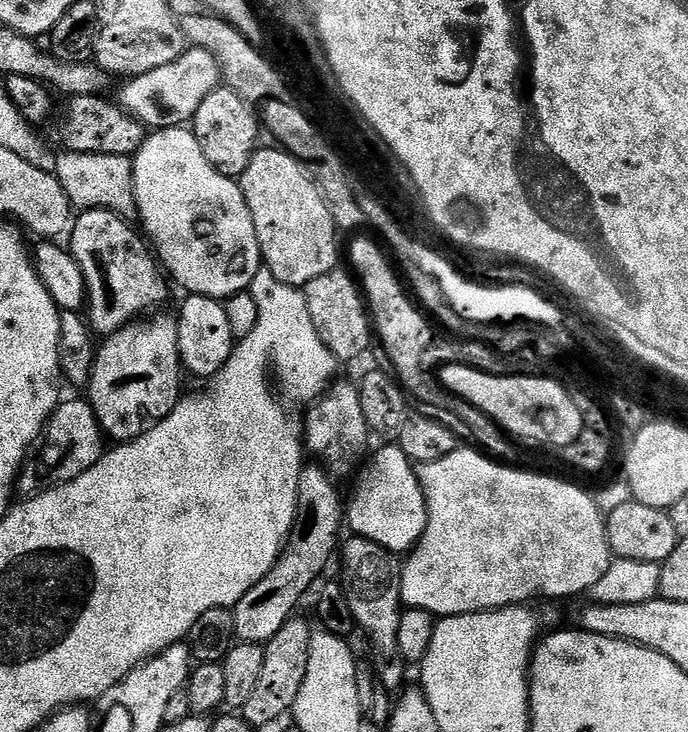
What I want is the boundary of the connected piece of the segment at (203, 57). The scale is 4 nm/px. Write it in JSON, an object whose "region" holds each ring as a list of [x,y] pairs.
{"region":[[[188,46],[185,47],[184,53],[174,62],[166,62],[166,66],[158,66],[146,74],[131,77],[125,84],[128,85],[121,90],[118,103],[120,107],[126,109],[130,115],[134,118],[138,118],[138,122],[142,122],[145,129],[157,130],[184,126],[189,122],[195,121],[196,115],[198,114],[198,106],[202,106],[202,102],[206,102],[206,98],[213,90],[221,87],[222,77],[220,62],[216,53],[211,52],[208,48]]]}

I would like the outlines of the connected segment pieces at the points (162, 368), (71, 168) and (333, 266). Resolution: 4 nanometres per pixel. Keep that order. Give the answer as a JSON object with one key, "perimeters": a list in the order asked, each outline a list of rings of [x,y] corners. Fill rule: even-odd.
{"perimeters":[[[[152,314],[147,318],[141,318],[131,324],[127,324],[125,328],[120,328],[113,336],[107,337],[99,345],[96,353],[96,361],[92,364],[92,376],[86,385],[86,399],[92,405],[94,414],[98,418],[100,428],[104,431],[105,437],[112,442],[127,442],[136,440],[142,434],[146,434],[146,430],[150,430],[154,426],[158,426],[158,422],[162,422],[162,418],[166,418],[174,410],[174,406],[180,401],[182,389],[180,389],[180,376],[182,377],[182,365],[180,362],[180,351],[178,350],[178,330],[176,329],[176,316],[160,316],[164,314]]],[[[62,152],[57,155],[54,175],[63,190],[66,191],[68,200],[77,209],[110,209],[125,218],[131,217],[137,211],[132,182],[133,159],[131,157]]],[[[261,147],[256,151],[254,158],[250,158],[250,166],[246,166],[246,170],[238,178],[238,183],[246,198],[250,218],[254,218],[254,234],[258,238],[260,259],[267,275],[278,278],[278,282],[286,286],[302,290],[307,284],[314,282],[314,278],[322,278],[322,274],[337,271],[339,264],[336,263],[340,256],[342,260],[342,248],[336,245],[338,223],[331,206],[313,179],[313,173],[284,148],[273,147]]]]}

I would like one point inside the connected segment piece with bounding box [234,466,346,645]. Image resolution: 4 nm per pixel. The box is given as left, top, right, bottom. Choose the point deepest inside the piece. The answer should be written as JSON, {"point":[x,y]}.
{"point":[267,607]}

